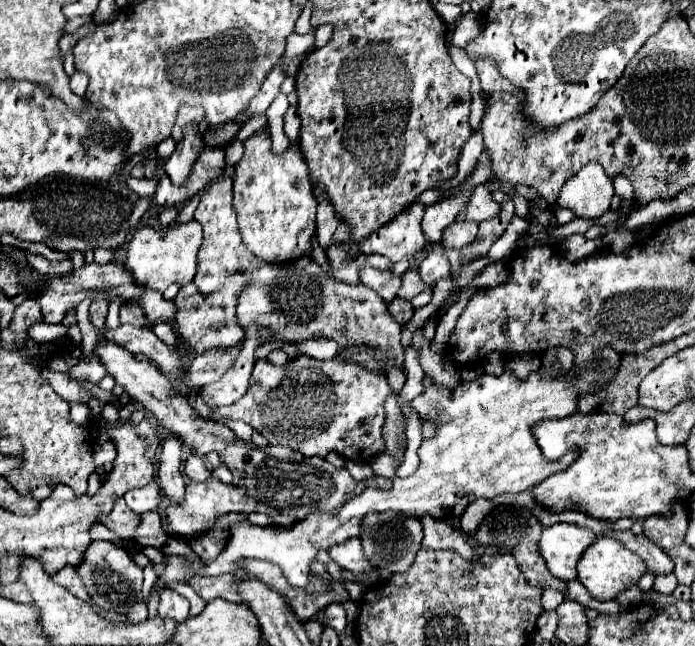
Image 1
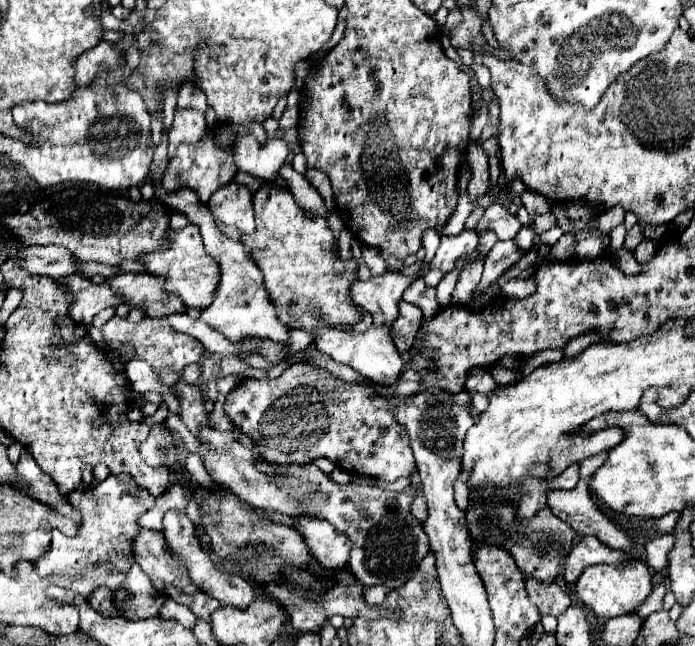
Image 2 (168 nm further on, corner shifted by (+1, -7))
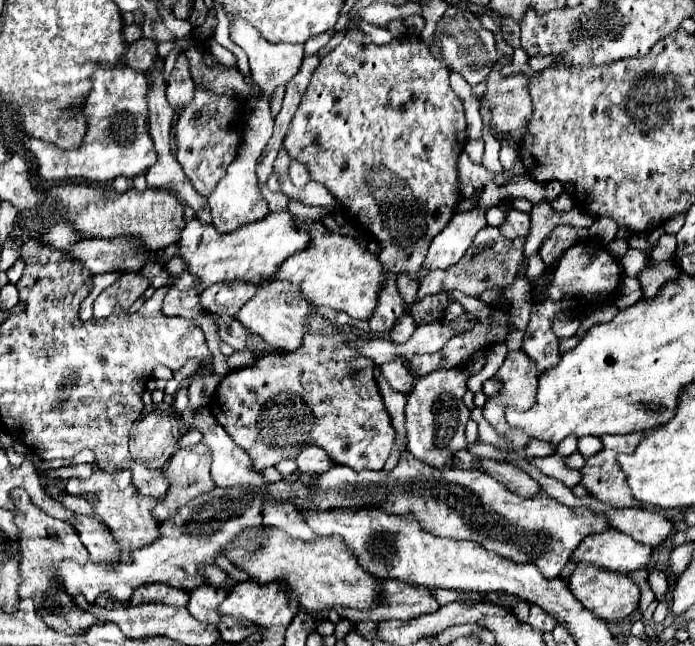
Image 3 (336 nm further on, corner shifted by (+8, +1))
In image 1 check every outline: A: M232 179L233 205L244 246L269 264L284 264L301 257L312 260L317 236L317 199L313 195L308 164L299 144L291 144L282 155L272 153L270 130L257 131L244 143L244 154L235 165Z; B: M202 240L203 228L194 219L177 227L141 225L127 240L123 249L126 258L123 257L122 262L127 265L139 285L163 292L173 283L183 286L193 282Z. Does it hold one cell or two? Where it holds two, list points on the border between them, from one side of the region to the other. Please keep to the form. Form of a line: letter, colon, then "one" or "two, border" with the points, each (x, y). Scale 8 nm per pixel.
A: one
B: one

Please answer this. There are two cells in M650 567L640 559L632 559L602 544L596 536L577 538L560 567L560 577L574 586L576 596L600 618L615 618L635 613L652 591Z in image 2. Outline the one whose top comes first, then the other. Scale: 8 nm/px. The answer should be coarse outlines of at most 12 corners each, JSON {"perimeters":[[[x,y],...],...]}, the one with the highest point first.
{"perimeters":[[[596,536],[577,538],[560,567],[574,585],[587,566],[632,560]],[[640,559],[594,564],[573,586],[598,617],[635,613],[652,591]]]}

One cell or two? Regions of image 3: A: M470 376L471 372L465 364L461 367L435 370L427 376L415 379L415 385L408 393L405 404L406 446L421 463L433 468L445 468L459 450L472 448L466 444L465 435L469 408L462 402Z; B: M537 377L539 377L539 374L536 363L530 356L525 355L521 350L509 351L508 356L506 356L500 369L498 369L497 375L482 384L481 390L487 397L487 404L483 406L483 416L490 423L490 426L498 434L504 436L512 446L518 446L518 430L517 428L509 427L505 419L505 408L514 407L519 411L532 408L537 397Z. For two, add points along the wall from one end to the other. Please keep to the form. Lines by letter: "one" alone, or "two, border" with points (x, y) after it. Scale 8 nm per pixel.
A: one
B: two, border (496, 375), (500, 378), (500, 390), (495, 395), (487, 398)

